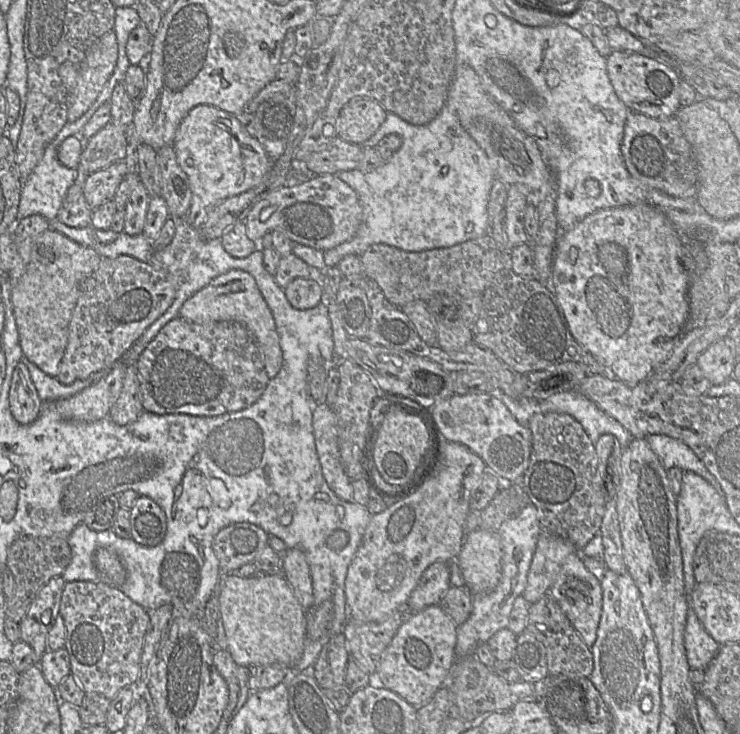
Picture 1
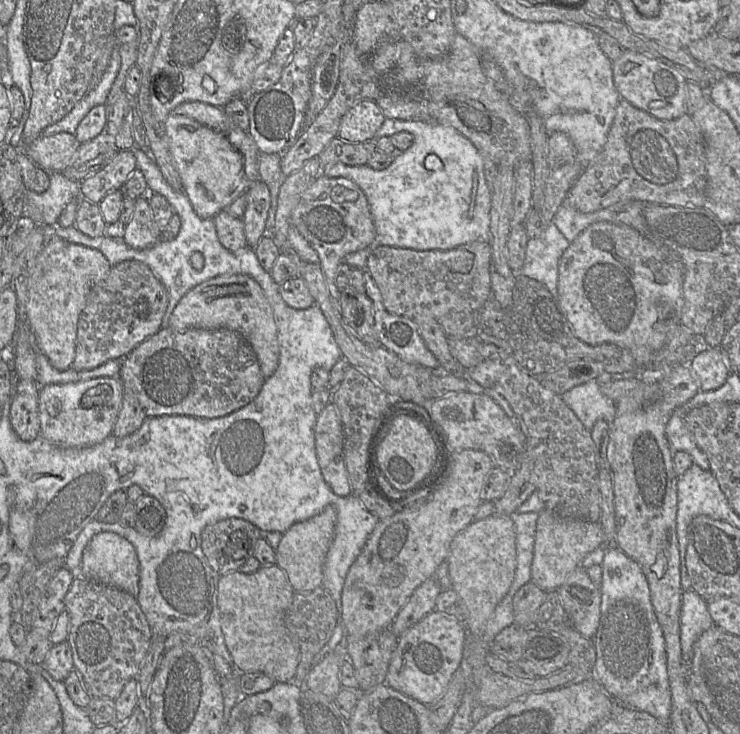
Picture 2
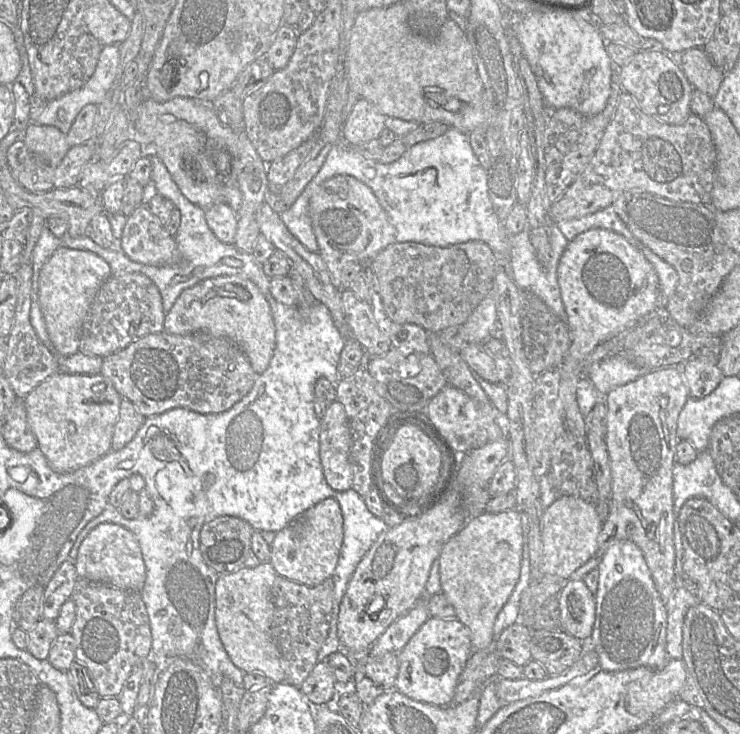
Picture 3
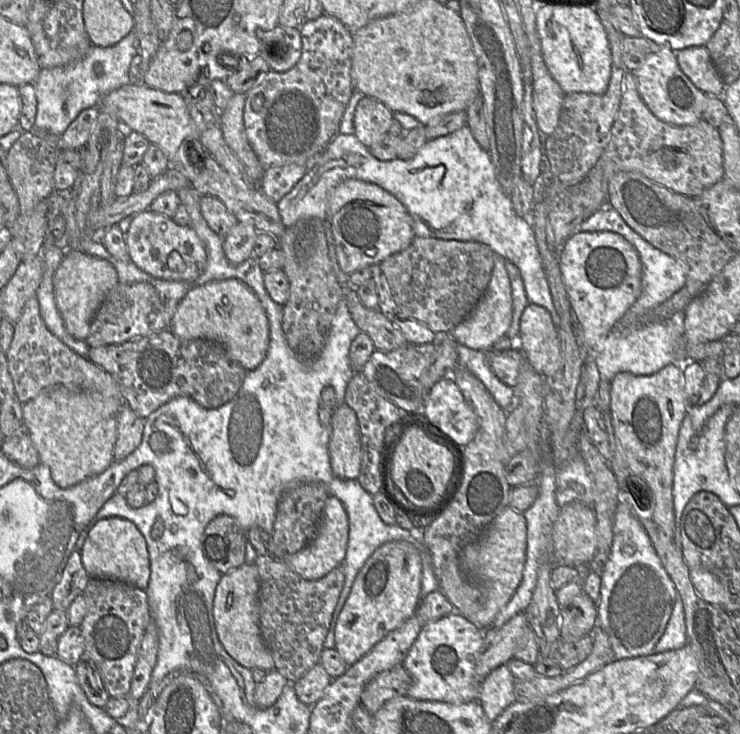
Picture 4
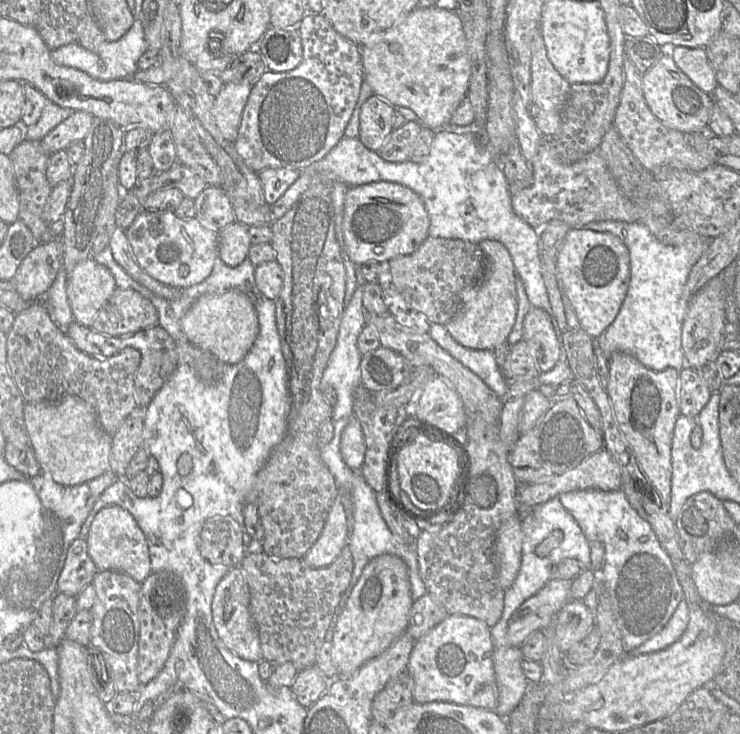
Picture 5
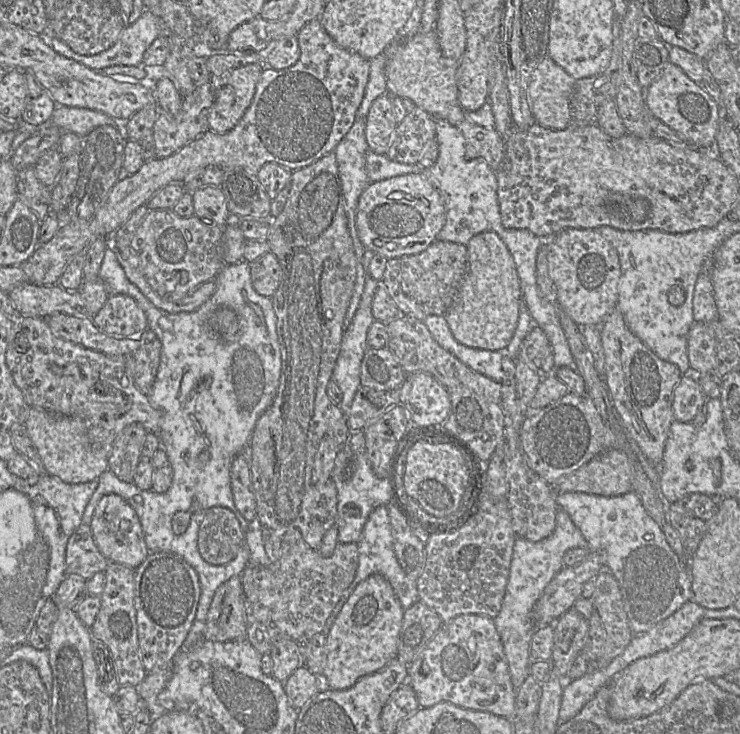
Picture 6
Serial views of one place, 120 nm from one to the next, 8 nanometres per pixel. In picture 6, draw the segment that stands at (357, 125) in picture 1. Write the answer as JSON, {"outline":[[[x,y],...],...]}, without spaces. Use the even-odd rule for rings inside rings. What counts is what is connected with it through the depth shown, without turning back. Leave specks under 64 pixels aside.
{"outline":[[[390,94],[376,98],[366,116],[365,136],[369,148],[377,154],[386,154],[398,123]]]}

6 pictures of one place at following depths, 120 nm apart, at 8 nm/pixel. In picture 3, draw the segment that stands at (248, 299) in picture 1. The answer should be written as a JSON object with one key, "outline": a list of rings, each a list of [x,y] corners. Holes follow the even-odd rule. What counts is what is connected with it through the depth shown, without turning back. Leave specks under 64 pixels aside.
{"outline":[[[237,276],[209,278],[185,289],[165,315],[164,331],[226,337],[240,346],[259,375],[268,368],[276,346],[275,324],[267,300],[252,281]]]}

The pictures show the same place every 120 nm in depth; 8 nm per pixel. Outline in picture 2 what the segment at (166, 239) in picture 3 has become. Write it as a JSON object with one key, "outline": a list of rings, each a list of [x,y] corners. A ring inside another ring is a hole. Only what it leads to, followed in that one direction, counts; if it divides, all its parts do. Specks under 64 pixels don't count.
{"outline":[[[150,192],[135,200],[130,222],[125,226],[123,241],[132,249],[144,250],[160,241],[161,231],[157,228],[149,205]]]}

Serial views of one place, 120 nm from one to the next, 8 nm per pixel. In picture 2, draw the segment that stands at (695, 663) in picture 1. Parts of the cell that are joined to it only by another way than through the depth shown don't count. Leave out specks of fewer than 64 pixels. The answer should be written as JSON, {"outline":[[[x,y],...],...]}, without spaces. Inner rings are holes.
{"outline":[[[694,590],[684,591],[680,612],[680,643],[684,662],[691,663],[694,643],[712,625],[706,601]]]}

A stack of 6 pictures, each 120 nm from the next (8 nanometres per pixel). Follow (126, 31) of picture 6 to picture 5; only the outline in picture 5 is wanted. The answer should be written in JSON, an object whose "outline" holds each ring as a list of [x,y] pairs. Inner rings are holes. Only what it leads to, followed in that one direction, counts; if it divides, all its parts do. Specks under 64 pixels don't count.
{"outline":[[[134,18],[132,26],[120,39],[113,42],[103,42],[97,53],[90,52],[77,43],[71,43],[52,50],[51,59],[57,65],[80,70],[100,81],[109,81],[131,78],[138,71],[138,59],[147,50],[142,23],[139,19]]]}

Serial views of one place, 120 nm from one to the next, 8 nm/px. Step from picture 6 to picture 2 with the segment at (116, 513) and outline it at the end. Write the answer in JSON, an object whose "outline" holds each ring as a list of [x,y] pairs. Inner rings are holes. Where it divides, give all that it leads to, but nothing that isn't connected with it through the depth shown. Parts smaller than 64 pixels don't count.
{"outline":[[[101,532],[92,537],[82,555],[83,576],[112,586],[137,597],[139,592],[139,561],[134,546],[113,532]]]}

